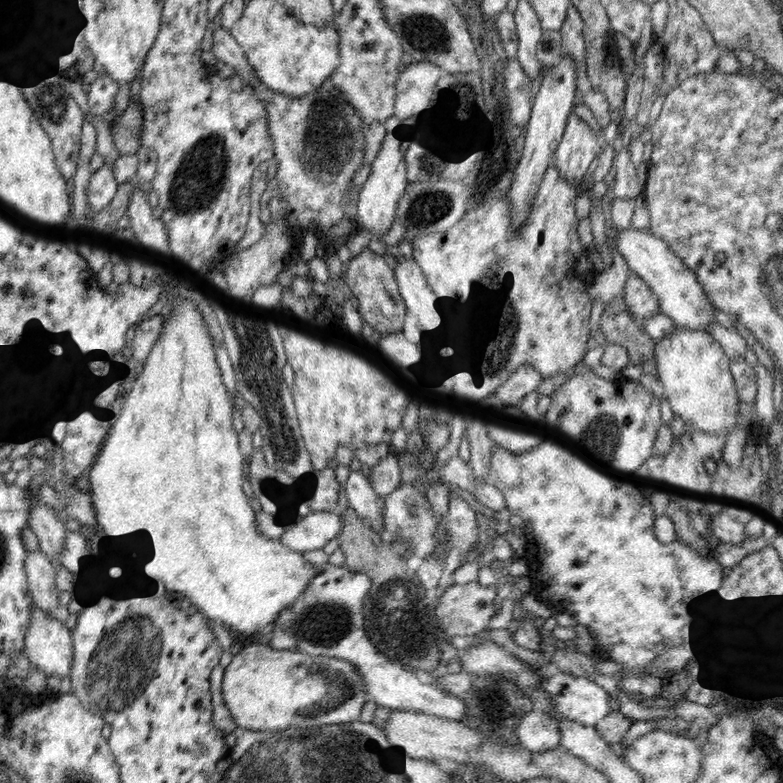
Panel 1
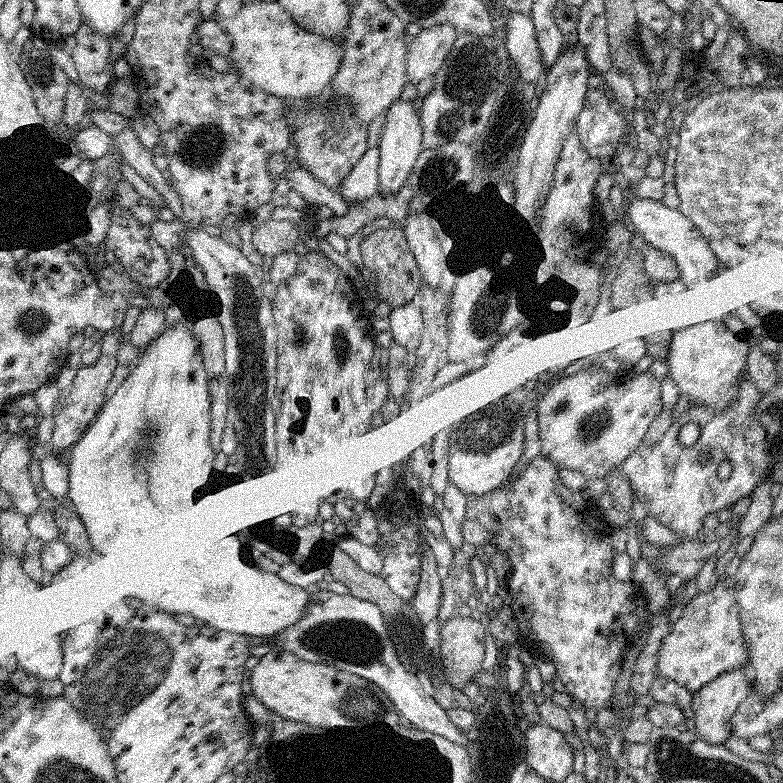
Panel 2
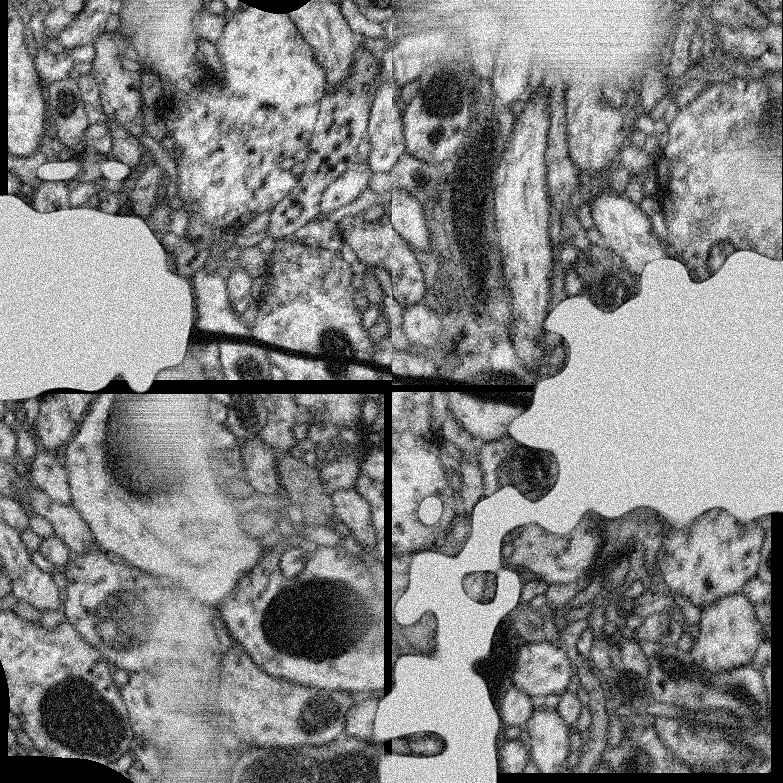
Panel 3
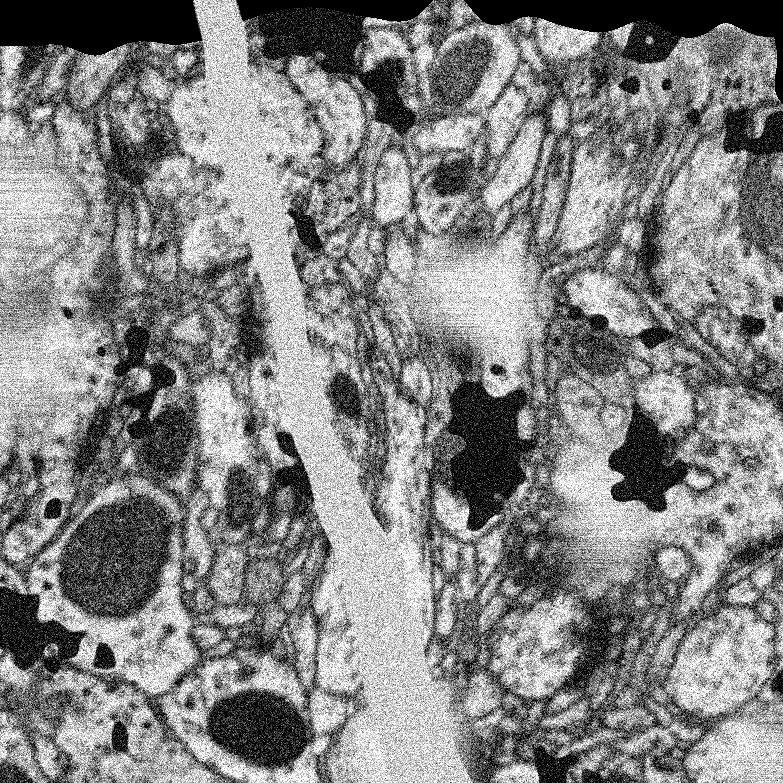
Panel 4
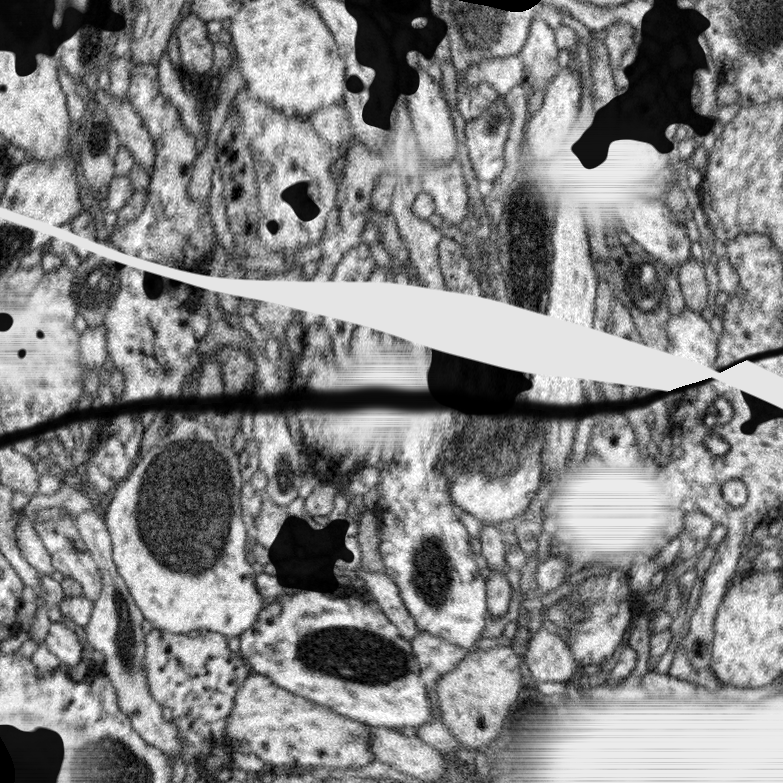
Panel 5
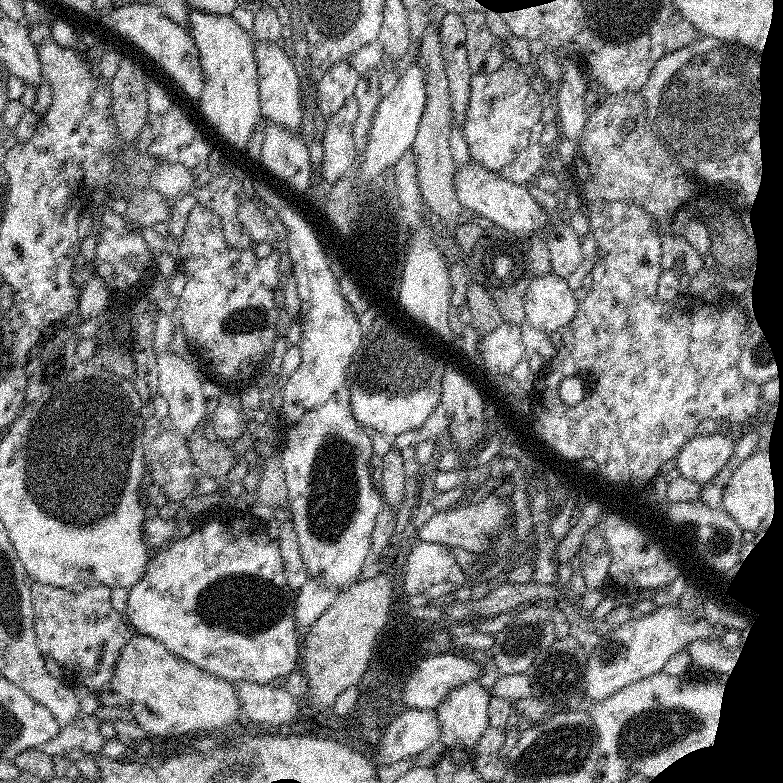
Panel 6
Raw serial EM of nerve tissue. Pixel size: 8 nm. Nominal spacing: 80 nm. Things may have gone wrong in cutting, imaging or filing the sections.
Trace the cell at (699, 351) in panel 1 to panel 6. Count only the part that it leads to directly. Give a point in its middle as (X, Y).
(550, 306)

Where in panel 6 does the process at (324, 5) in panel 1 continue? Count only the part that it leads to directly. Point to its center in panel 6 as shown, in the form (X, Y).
(230, 108)

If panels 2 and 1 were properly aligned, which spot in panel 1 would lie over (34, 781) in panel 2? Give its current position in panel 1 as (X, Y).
(44, 778)

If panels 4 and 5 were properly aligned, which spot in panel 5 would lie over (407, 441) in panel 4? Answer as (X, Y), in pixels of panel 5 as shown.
(434, 420)

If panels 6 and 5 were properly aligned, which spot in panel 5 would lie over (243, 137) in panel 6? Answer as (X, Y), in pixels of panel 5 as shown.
(389, 142)

